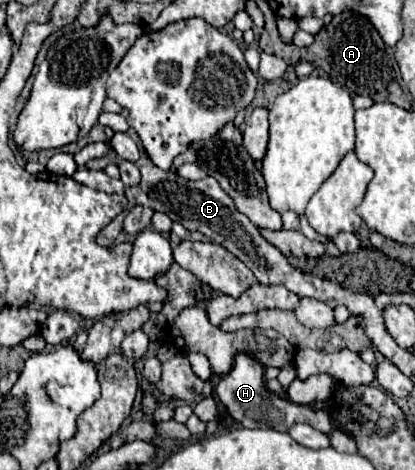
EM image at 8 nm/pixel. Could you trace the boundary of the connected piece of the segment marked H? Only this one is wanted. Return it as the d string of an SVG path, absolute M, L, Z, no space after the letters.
M238 353L234 359L234 367L228 375L224 375L220 379L220 383L216 385L216 395L218 399L224 403L224 407L228 409L230 417L236 419L238 423L242 423L248 429L276 429L276 431L288 431L294 423L306 423L312 425L314 429L322 431L322 433L332 433L332 425L330 425L330 417L326 411L316 411L308 405L298 405L292 403L286 397L280 397L276 393L272 393L266 387L266 379L264 379L264 367L258 359L246 355L246 353Z

